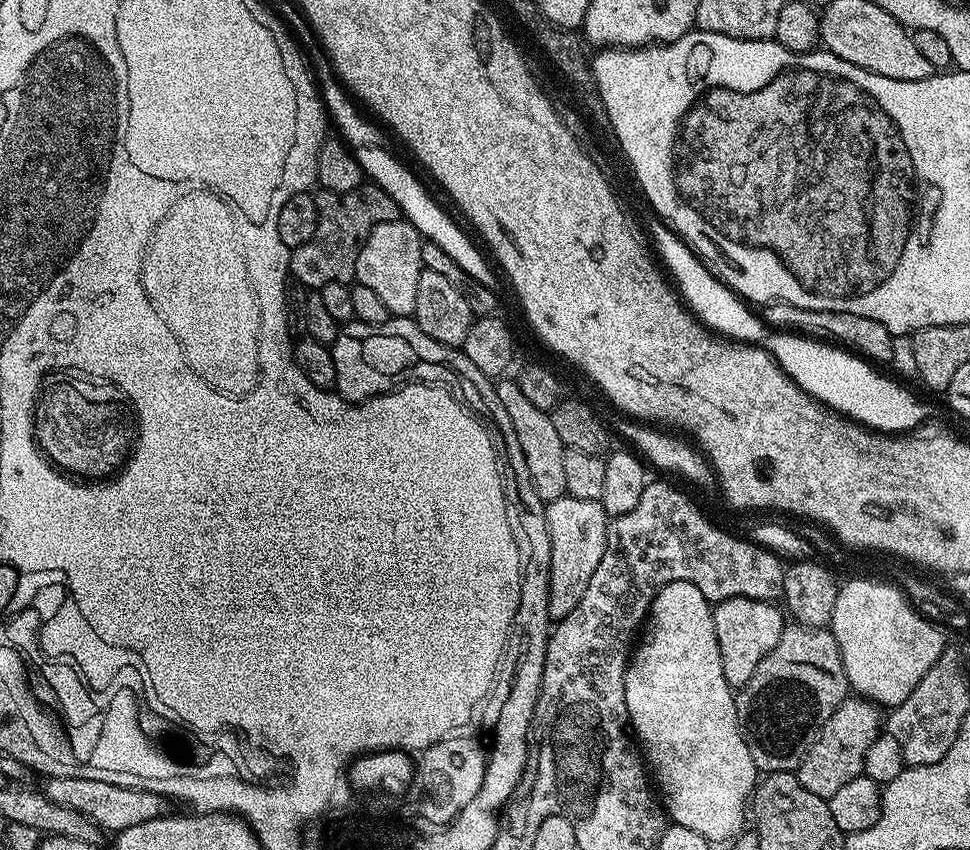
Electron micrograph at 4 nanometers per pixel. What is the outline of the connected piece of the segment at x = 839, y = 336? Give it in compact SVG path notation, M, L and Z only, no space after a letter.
M777 302L763 305L762 319L773 330L795 332L811 336L813 340L822 340L843 346L847 351L855 352L857 356L869 362L875 362L877 365L886 363L892 356L894 333L886 330L886 326L882 326L882 322L874 322L874 318L862 318L862 314L835 312L834 310L815 312Z

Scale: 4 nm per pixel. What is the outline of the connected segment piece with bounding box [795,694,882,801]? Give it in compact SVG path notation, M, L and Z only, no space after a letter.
M849 695L830 714L830 718L822 726L820 733L814 738L814 742L806 750L800 767L795 774L798 782L810 790L810 794L818 794L818 798L827 800L836 793L840 787L846 786L846 782L854 782L864 770L866 750L870 750L870 742L881 735L882 732L881 705L873 704L863 696Z

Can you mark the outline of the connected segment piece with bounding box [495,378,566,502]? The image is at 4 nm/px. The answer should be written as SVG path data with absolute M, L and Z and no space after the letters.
M500 378L495 381L496 393L502 406L506 406L506 415L514 425L514 434L518 434L518 446L522 446L522 458L526 458L526 470L530 470L530 482L534 482L534 490L538 490L538 498L542 501L557 500L566 495L566 477L562 458L564 443L558 438L558 430L554 430L554 422L549 413L538 410L526 394L522 394L519 383L515 379Z

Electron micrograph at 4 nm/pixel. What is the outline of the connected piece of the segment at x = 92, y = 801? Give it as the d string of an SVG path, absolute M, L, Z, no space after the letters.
M49 776L43 782L45 784L42 785L42 791L46 798L50 798L50 802L58 802L58 806L67 806L69 810L78 810L78 814L86 814L90 822L94 822L108 834L121 832L130 826L139 826L142 822L150 822L165 815L170 807L165 797L153 792L114 786L110 782L94 782L90 778Z

